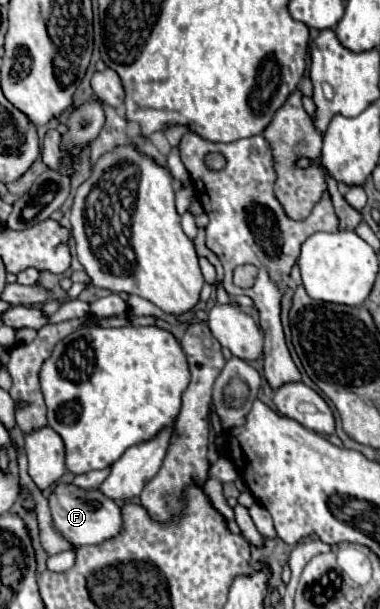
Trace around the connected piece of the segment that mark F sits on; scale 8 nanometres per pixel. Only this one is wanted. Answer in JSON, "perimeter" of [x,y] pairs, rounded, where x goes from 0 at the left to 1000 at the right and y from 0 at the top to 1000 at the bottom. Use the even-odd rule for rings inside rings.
{"perimeter":[[[153,793],[142,800],[142,810],[126,816],[126,823],[132,823],[142,865],[163,875],[163,882],[174,882],[200,895],[263,895],[295,882],[311,882],[326,869],[316,829],[279,819],[258,803],[221,806],[195,796]]]}

